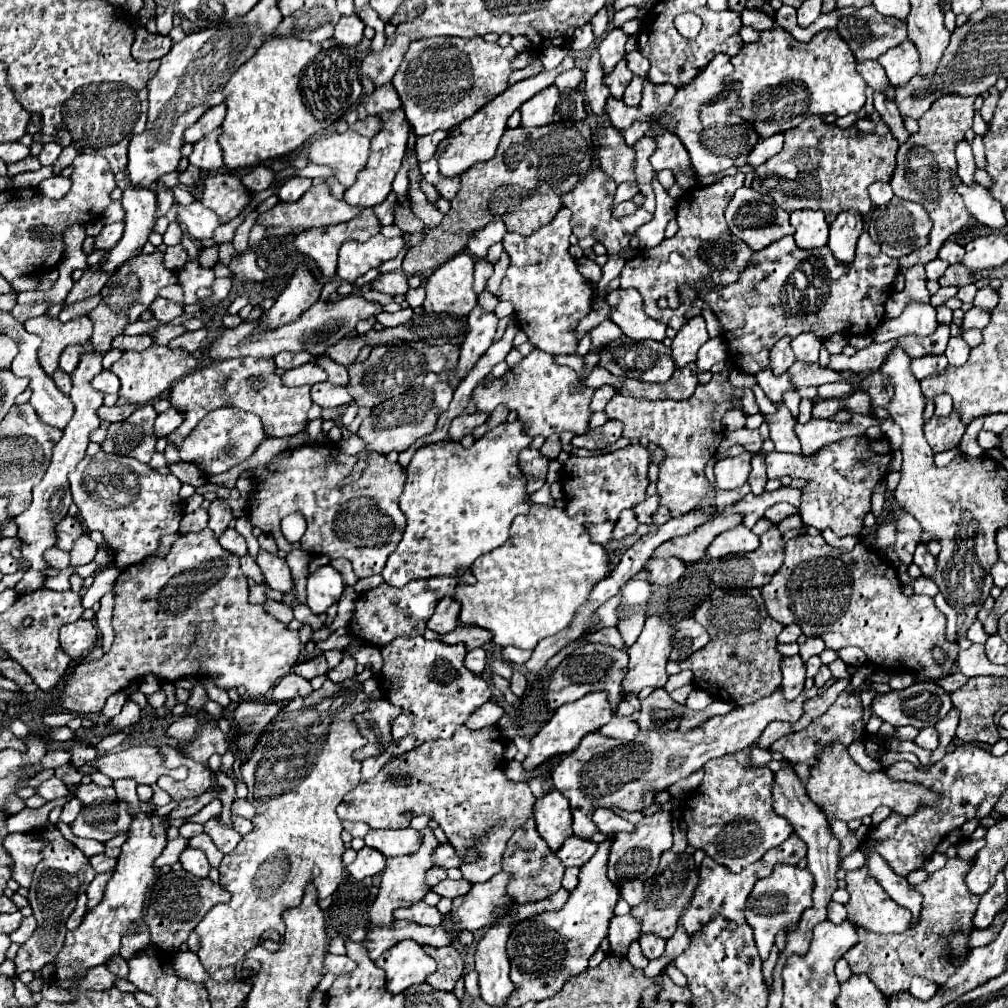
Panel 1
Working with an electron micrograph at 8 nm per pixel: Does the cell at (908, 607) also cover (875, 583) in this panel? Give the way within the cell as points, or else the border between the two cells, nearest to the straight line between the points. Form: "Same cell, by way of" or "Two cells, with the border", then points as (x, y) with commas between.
Same cell, by way of (895, 596)

